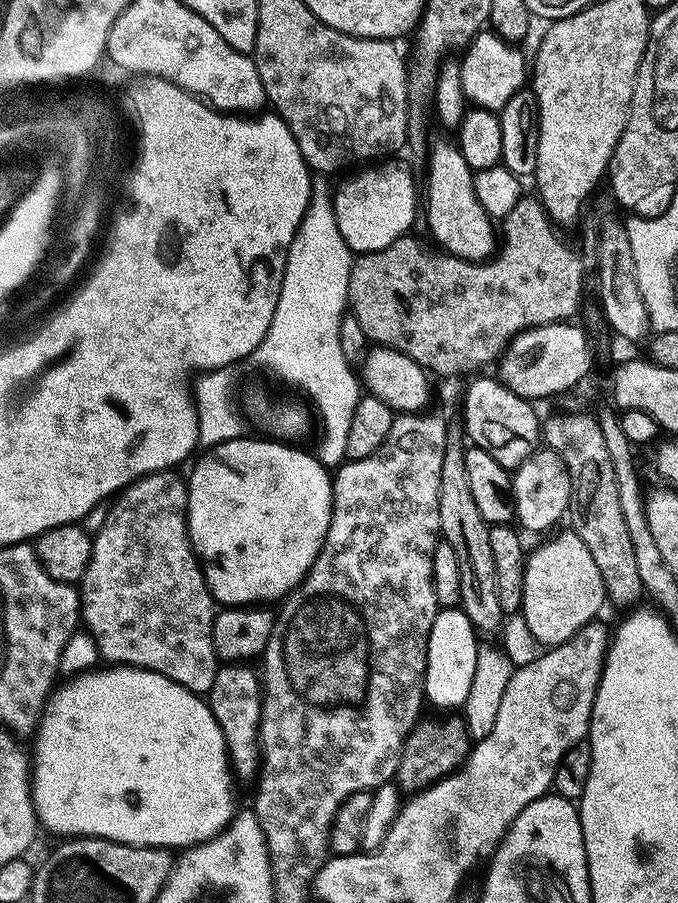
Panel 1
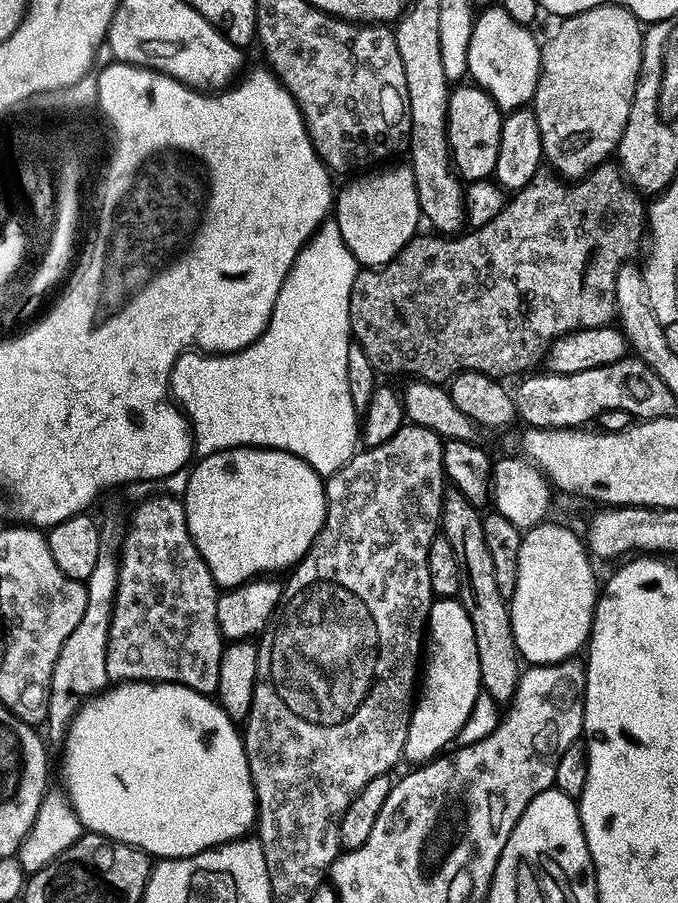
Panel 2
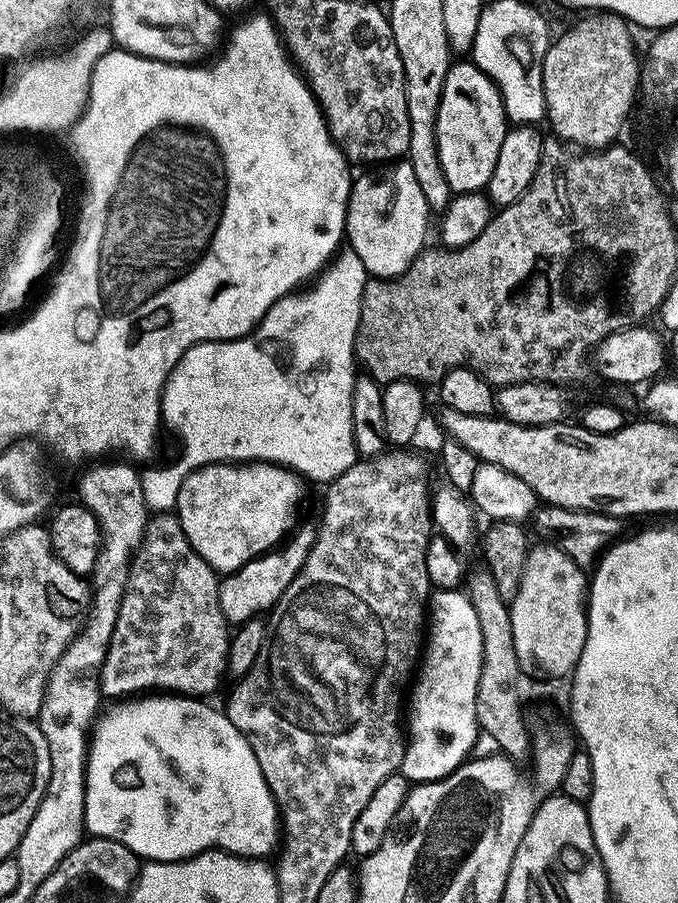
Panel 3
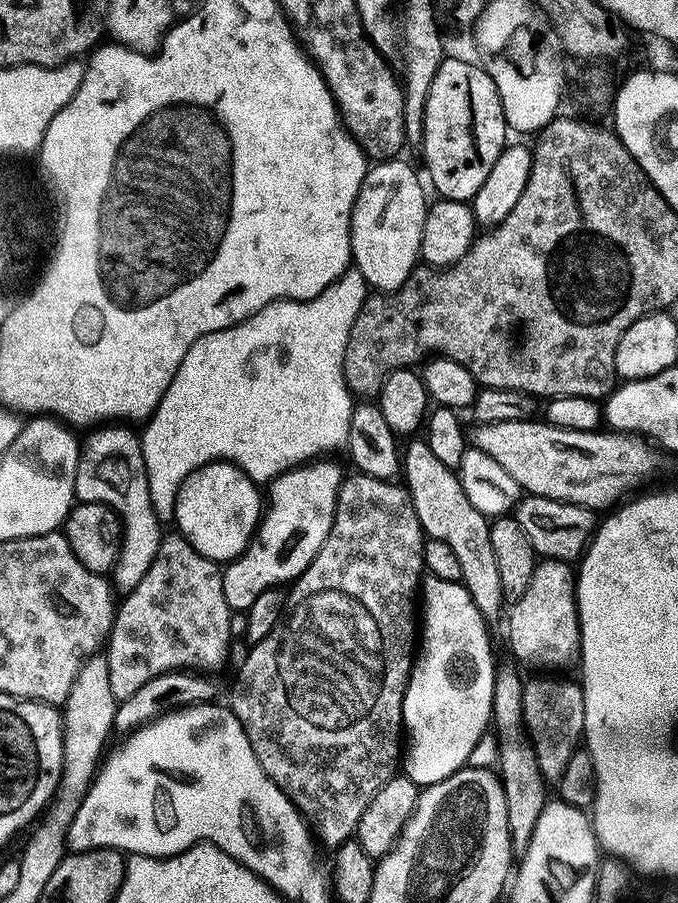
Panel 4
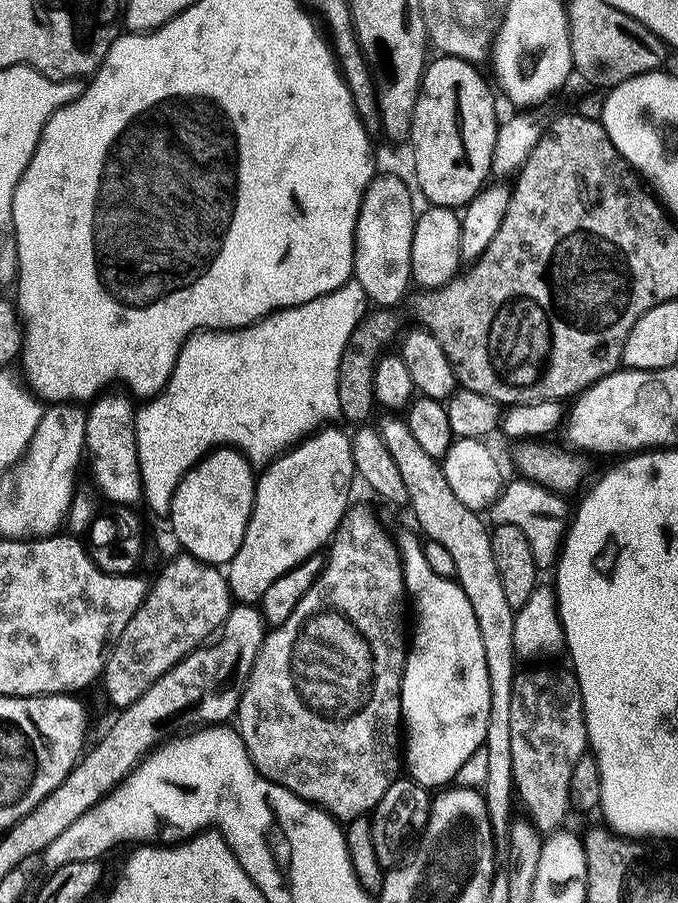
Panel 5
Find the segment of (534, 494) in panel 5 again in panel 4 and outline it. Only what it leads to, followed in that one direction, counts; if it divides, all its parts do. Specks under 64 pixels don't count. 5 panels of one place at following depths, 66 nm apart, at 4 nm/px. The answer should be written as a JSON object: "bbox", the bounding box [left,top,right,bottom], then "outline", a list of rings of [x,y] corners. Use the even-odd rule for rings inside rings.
{"bbox":[514,495,598,562],"outline":[[[525,495],[514,508],[514,519],[518,526],[522,526],[526,538],[530,538],[530,546],[534,546],[537,557],[561,562],[579,561],[588,551],[598,527],[596,516],[597,513],[593,509],[541,496]]]}

